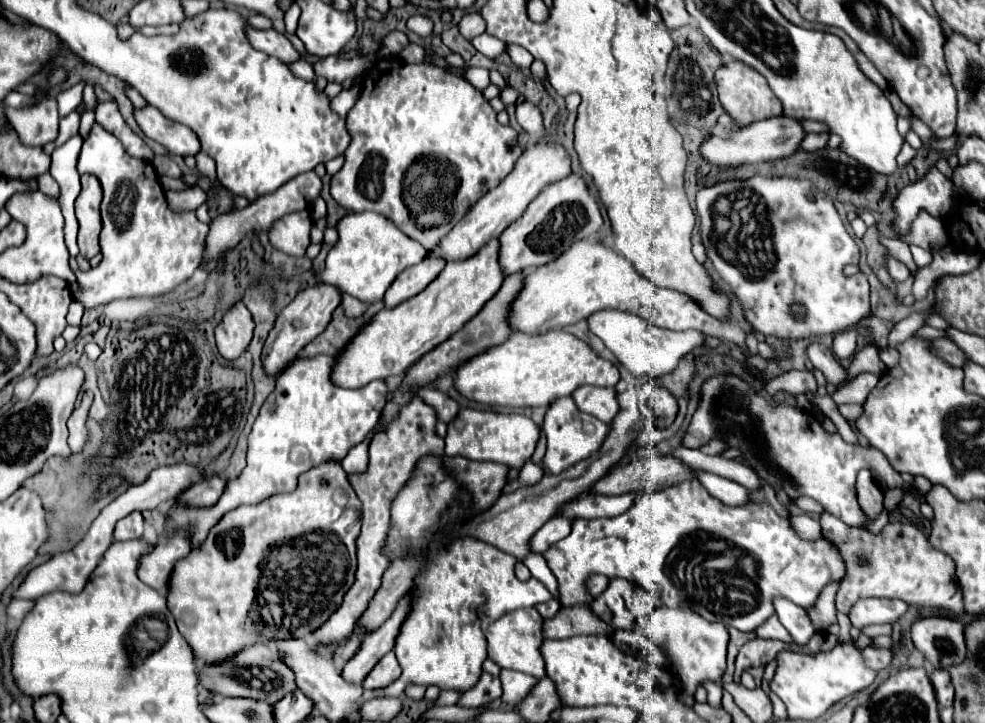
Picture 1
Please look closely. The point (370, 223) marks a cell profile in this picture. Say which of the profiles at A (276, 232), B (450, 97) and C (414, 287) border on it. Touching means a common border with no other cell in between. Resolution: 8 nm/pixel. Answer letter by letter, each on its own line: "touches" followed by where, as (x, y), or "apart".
A: apart
B: touches (393, 224)
C: touches (402, 272)

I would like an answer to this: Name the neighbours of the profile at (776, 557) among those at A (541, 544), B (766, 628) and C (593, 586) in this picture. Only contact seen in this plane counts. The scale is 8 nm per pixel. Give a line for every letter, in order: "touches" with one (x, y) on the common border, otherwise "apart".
A: touches (562, 538)
B: touches (764, 621)
C: touches (588, 577)

